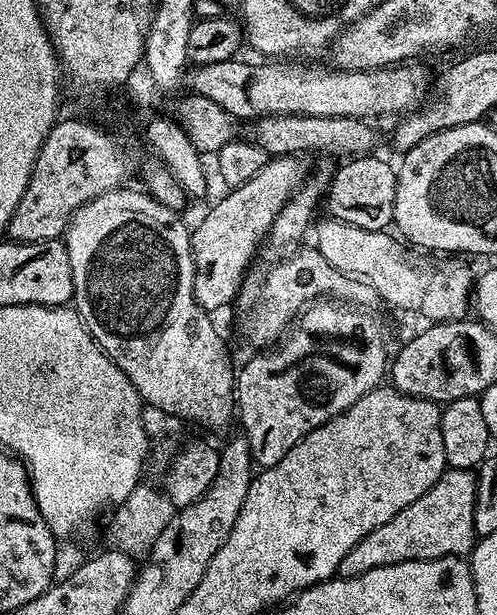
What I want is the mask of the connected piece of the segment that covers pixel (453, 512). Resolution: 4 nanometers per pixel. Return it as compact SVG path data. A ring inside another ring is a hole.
M448 467L425 494L413 501L413 505L405 505L405 509L401 509L397 517L385 521L385 525L377 525L377 529L365 536L352 551L345 553L338 574L342 578L352 579L361 573L369 573L369 569L414 559L470 556L471 548L477 542L473 525L473 509L477 497L476 478L474 470Z

